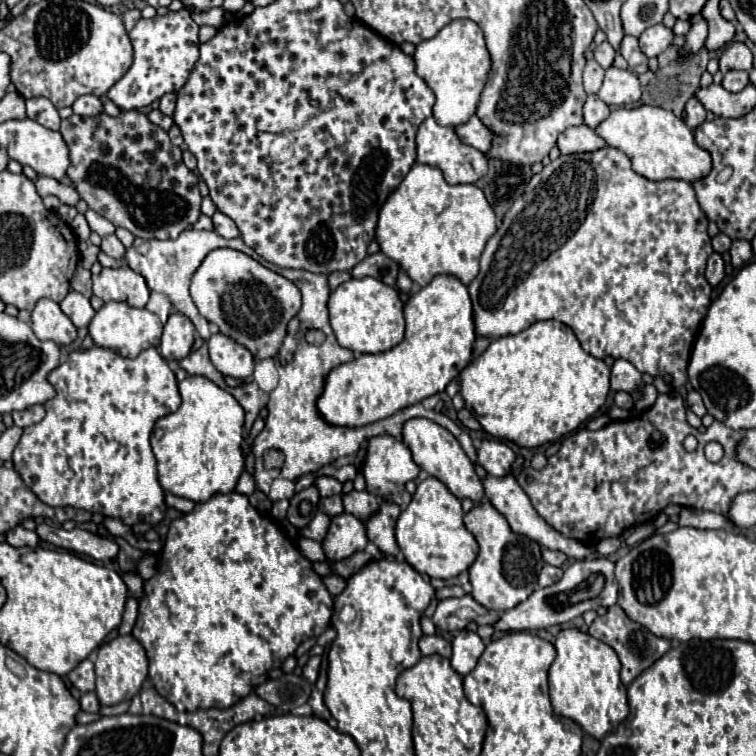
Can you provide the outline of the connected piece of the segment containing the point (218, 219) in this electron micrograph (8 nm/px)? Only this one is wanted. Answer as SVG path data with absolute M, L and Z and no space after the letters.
M216 211L216 213L212 215L212 221L214 221L214 231L216 231L218 235L222 235L222 237L226 237L226 239L234 239L234 237L240 235L236 223L234 223L230 217L226 217L224 213Z

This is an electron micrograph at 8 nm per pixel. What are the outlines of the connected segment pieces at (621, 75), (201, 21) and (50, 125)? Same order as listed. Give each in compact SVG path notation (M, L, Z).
M608 67L604 83L598 91L598 97L610 107L628 107L634 105L642 95L642 87L636 73L628 69Z
M214 7L208 13L192 13L192 19L198 25L212 25L212 27L222 27L226 23L226 11L222 7Z
M36 97L36 99L30 99L26 101L26 115L44 125L46 129L52 129L52 131L58 131L60 129L60 115L58 115L58 109L44 97Z

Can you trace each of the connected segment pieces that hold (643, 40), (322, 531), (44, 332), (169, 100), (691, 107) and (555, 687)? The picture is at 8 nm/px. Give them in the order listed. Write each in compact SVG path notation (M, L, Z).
M654 25L640 35L640 49L646 57L658 57L666 47L670 47L672 39L672 29L666 29L664 25Z
M318 511L314 515L314 519L310 521L310 525L306 529L302 529L302 537L308 537L308 539L314 539L314 541L324 541L326 533L328 533L328 527L330 527L330 517L322 511Z
M42 299L34 307L32 329L38 339L50 339L58 345L70 345L78 337L78 331L70 317L64 315L60 305L50 299Z
M166 93L162 99L160 99L160 113L162 115L172 115L174 113L174 105L176 105L176 93Z
M692 97L692 99L686 103L686 125L688 125L690 129L696 129L696 127L700 127L704 121L706 121L706 109L704 109L704 105L702 105L696 97Z
M562 629L554 641L556 659L548 671L550 699L558 715L574 719L588 735L600 739L628 717L626 687L620 681L620 659L604 641L578 631Z

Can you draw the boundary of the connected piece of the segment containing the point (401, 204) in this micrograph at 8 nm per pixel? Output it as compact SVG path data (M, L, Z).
M416 163L404 177L398 189L390 193L380 209L376 241L390 259L394 259L408 277L426 287L436 275L454 275L464 285L468 285L478 275L478 261L486 247L486 241L496 233L496 213L484 197L482 189L476 185L448 185L442 171L432 165Z

